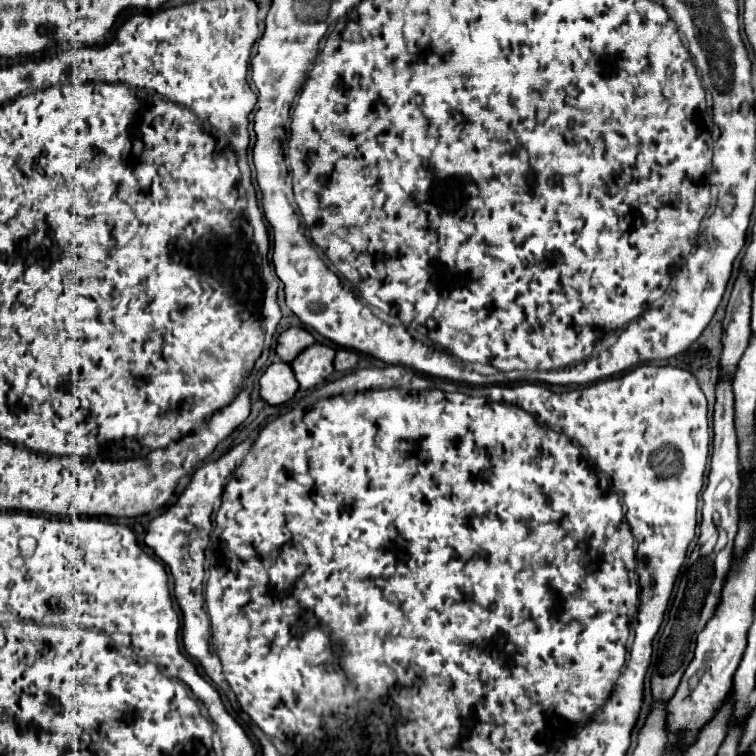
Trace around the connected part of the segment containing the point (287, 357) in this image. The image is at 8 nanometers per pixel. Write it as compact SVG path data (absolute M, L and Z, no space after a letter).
M288 328L280 334L276 352L284 362L292 362L300 352L304 352L308 346L312 346L316 340L314 336L304 328Z

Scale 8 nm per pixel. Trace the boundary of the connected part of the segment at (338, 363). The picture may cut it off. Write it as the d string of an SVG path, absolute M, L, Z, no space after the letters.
M338 350L336 352L336 360L334 360L334 366L338 372L350 372L354 370L358 364L358 354L354 350Z

